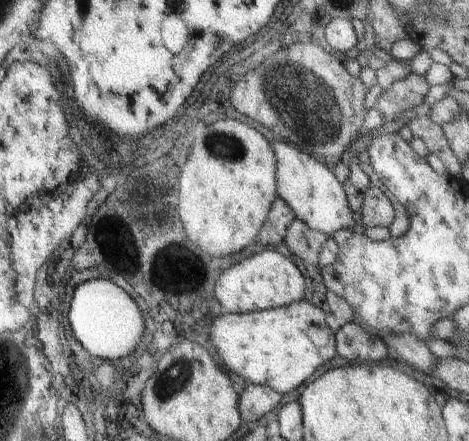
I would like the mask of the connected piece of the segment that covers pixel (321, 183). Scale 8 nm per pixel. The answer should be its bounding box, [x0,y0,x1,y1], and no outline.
[270,142,354,236]

